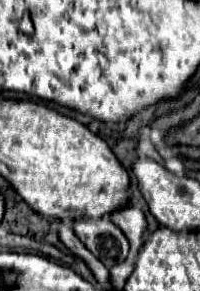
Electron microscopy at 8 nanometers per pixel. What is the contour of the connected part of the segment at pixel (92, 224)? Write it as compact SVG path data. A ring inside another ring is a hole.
M79 218L73 220L75 234L103 260L103 264L113 266L127 258L129 242L119 226L115 226L109 218Z

